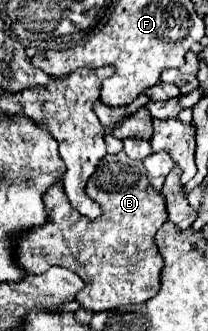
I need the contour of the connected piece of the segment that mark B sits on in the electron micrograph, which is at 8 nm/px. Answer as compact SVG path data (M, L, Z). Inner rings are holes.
M120 151L100 159L92 175L92 199L104 211L96 221L74 211L62 185L54 183L44 195L48 221L20 237L16 249L18 263L28 273L44 273L52 265L78 273L86 287L76 295L76 301L90 311L110 311L120 305L148 301L160 289L160 273L164 267L164 259L154 243L156 231L168 221L164 195L148 183L142 161L132 161Z

